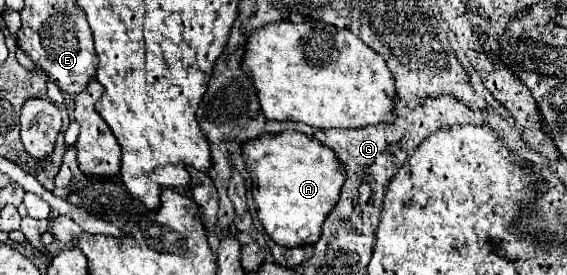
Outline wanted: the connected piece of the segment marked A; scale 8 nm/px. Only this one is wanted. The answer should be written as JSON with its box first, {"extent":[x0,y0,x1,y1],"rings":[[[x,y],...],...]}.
{"extent":[242,130,346,246],"rings":[[[286,130],[244,142],[242,158],[252,178],[252,196],[266,234],[278,246],[314,244],[326,212],[338,202],[342,180],[346,180],[342,166],[334,160],[334,152],[302,132]]]}

